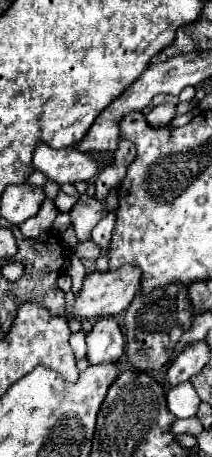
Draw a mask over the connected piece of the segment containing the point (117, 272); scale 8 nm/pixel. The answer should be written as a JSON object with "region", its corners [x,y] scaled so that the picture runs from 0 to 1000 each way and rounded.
{"region":[[[585,580],[575,589],[538,589],[538,593],[434,593],[425,602],[406,602],[396,624],[377,632],[377,641],[349,654],[340,681],[321,681],[330,694],[349,698],[425,698],[425,694],[519,694],[519,689],[566,689],[575,681],[594,681],[594,672],[623,663],[632,646],[651,641],[651,615],[660,615],[651,589],[632,589],[623,580]]]}

